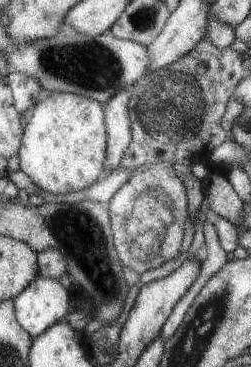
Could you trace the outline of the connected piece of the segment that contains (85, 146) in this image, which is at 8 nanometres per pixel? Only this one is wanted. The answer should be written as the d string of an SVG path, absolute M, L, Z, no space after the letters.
M54 93L40 99L22 134L20 169L34 185L58 195L90 187L105 170L107 133L104 103L75 93Z

